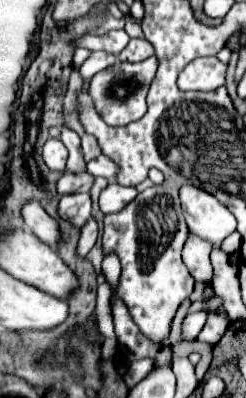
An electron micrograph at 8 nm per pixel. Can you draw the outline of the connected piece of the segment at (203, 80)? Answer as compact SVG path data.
M195 58L179 74L179 88L183 90L217 90L225 84L227 64L219 58Z

